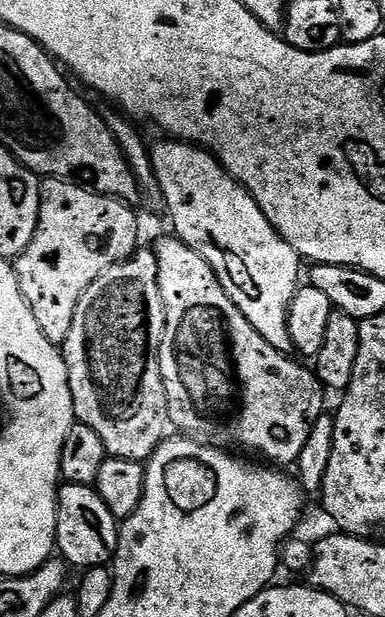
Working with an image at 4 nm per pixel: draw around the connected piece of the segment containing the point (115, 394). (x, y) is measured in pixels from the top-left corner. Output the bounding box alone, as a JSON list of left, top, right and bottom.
[63,247,170,462]

